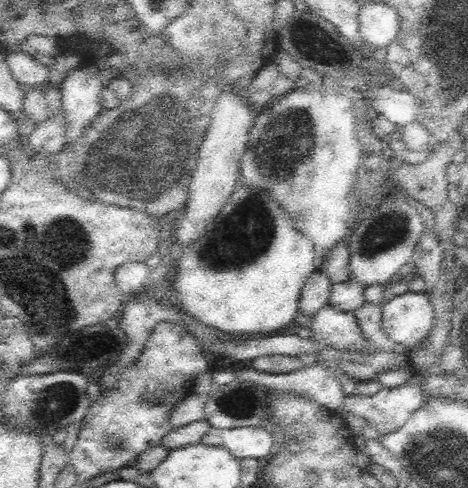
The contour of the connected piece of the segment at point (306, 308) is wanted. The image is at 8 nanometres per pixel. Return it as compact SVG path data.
M322 272L310 274L306 285L302 288L298 302L299 312L305 316L314 316L318 310L329 305L329 296L333 283Z

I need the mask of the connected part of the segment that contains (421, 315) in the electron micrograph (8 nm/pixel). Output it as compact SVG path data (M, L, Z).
M408 291L383 303L382 331L388 335L391 342L403 344L408 351L425 341L433 328L433 323L433 307L426 293Z

